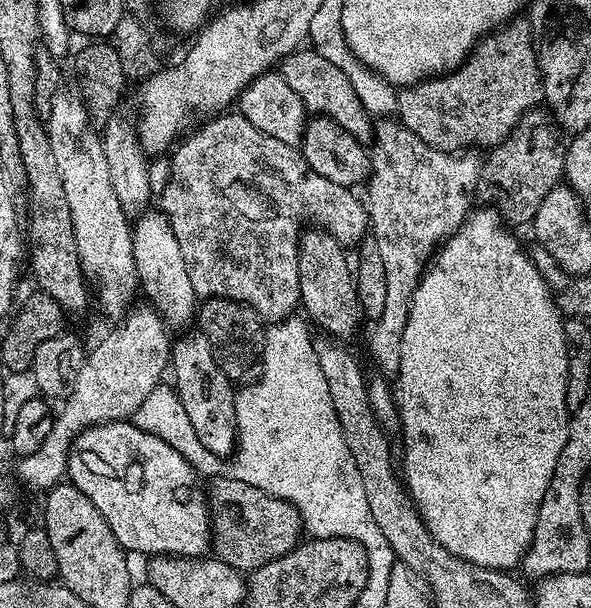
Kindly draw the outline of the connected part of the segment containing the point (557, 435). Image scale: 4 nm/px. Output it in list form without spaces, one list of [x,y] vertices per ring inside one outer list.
[[[487,206],[488,208],[480,208],[471,213],[468,219],[464,221],[463,227],[449,236],[444,241],[442,247],[435,253],[434,259],[425,267],[424,275],[420,277],[418,286],[412,295],[410,302],[410,310],[406,318],[406,330],[402,330],[402,342],[400,343],[400,370],[394,376],[394,395],[396,398],[396,407],[400,410],[400,427],[399,431],[404,432],[404,468],[402,470],[406,479],[406,487],[408,495],[412,497],[412,503],[415,504],[417,512],[419,512],[424,525],[430,530],[430,534],[442,546],[446,546],[446,550],[450,550],[450,554],[461,556],[466,562],[477,564],[483,568],[499,568],[501,570],[512,570],[523,561],[524,555],[528,553],[528,547],[532,545],[534,538],[534,522],[538,522],[538,506],[542,506],[542,497],[545,496],[546,490],[550,486],[550,478],[554,478],[554,466],[558,466],[558,458],[562,454],[562,446],[566,446],[568,441],[568,421],[570,413],[566,406],[566,374],[568,373],[568,351],[566,350],[566,334],[564,333],[565,317],[562,315],[559,308],[556,307],[556,298],[547,282],[542,278],[542,274],[538,270],[538,266],[531,258],[531,255],[507,232],[505,221],[502,219],[495,207]]]

